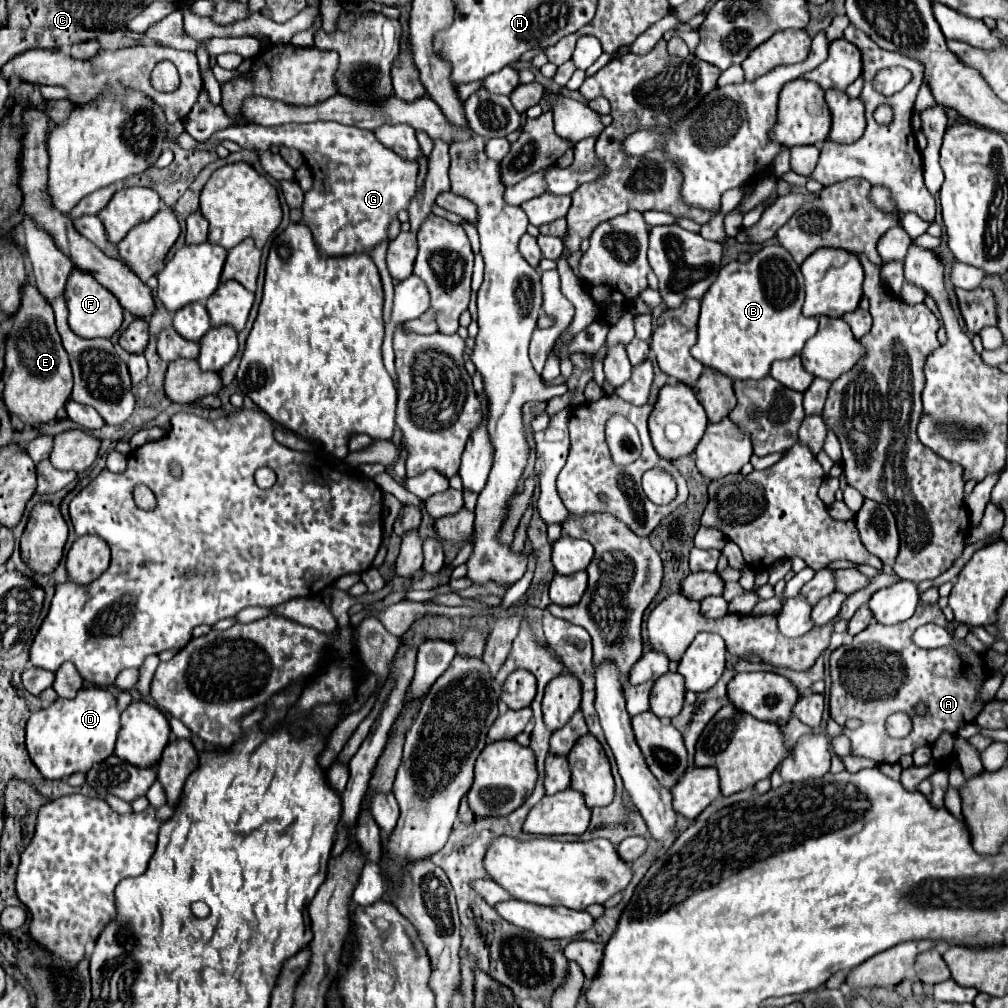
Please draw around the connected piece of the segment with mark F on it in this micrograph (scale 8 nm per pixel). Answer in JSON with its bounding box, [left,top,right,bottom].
[64,268,122,338]

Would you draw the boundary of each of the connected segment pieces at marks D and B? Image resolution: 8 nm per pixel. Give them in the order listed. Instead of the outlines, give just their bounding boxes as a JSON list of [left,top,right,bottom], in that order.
[[26,688,120,780],[690,244,818,380]]

